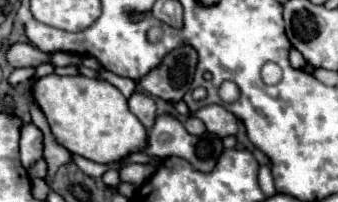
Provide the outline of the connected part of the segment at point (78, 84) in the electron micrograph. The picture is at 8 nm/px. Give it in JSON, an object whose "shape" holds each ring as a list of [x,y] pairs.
{"shape":[[[55,76],[35,80],[33,98],[45,112],[51,132],[61,146],[91,162],[113,164],[133,152],[147,148],[147,128],[127,108],[127,98],[109,82],[77,76]]]}

